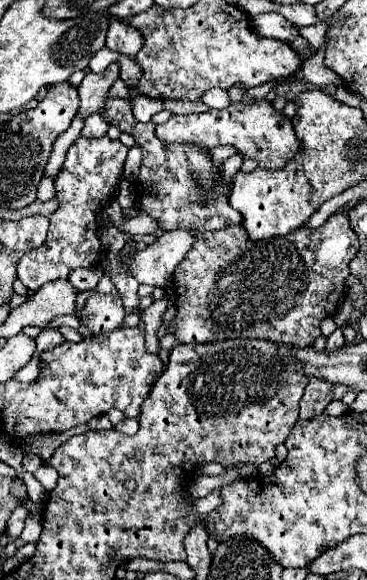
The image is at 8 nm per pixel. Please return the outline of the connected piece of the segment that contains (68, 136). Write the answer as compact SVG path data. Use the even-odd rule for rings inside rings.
M75 117L71 127L59 135L59 139L55 141L55 147L53 147L53 153L51 153L51 159L45 167L45 175L57 175L59 173L59 167L63 165L63 159L65 159L65 153L67 153L67 147L81 135L81 129L83 129L83 119L81 117Z

